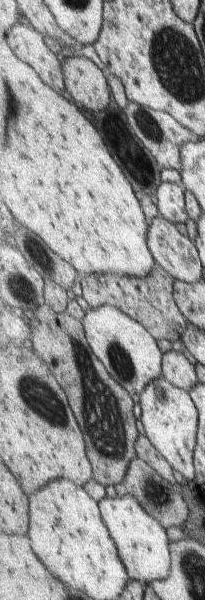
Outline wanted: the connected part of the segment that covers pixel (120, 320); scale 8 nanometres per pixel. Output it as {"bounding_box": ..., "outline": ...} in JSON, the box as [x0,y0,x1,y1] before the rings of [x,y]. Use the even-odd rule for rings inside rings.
{"bounding_box":[83,306,164,395],"outline":[[[113,306],[90,308],[83,319],[86,338],[106,370],[132,394],[141,395],[152,381],[163,377],[164,353],[152,333],[133,316]]]}

